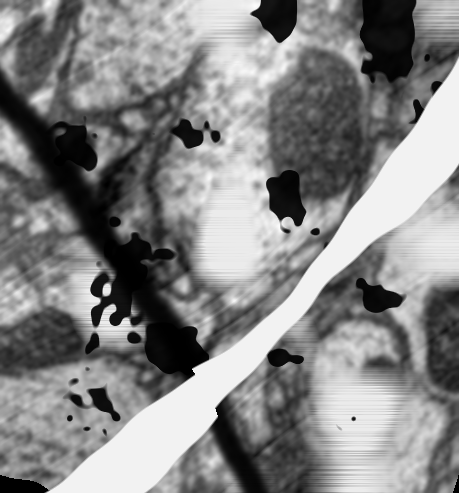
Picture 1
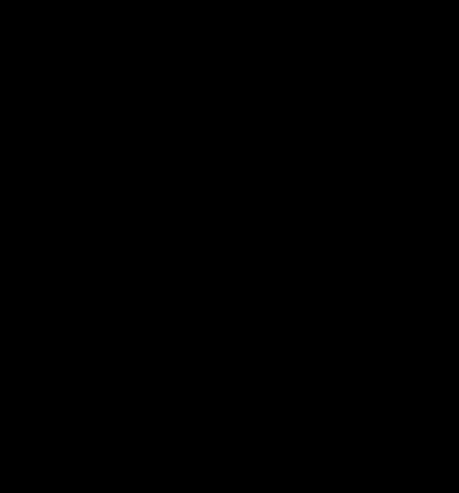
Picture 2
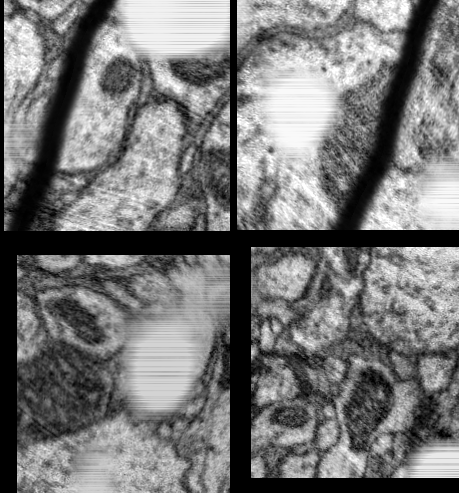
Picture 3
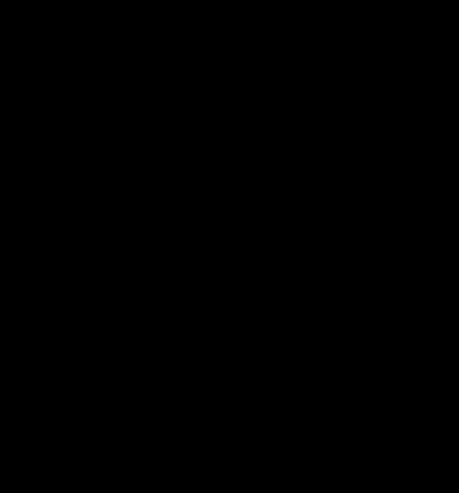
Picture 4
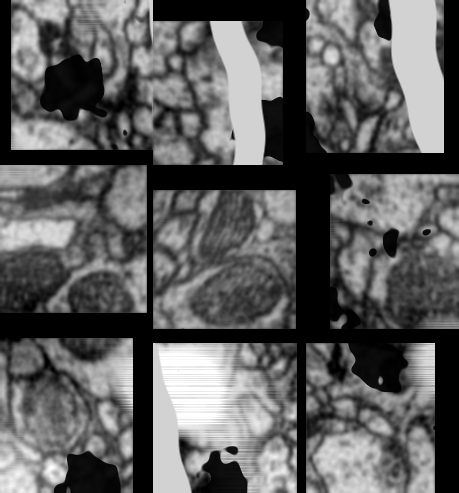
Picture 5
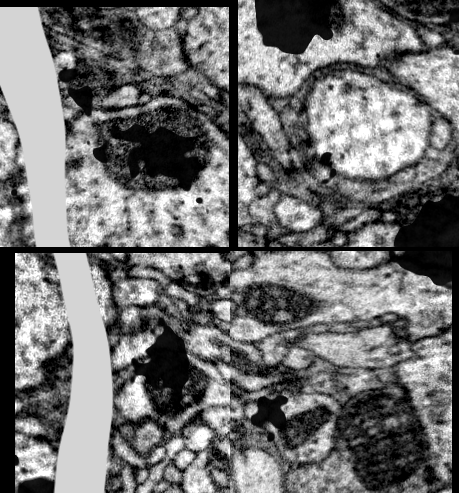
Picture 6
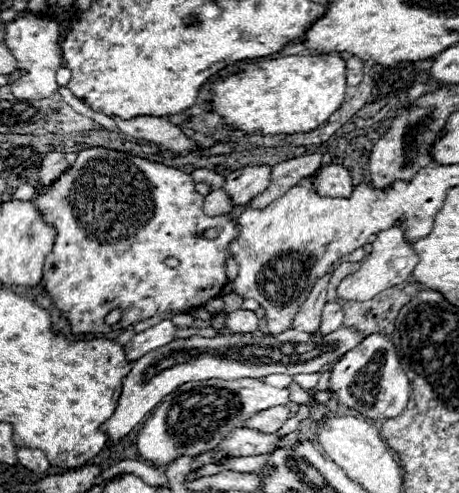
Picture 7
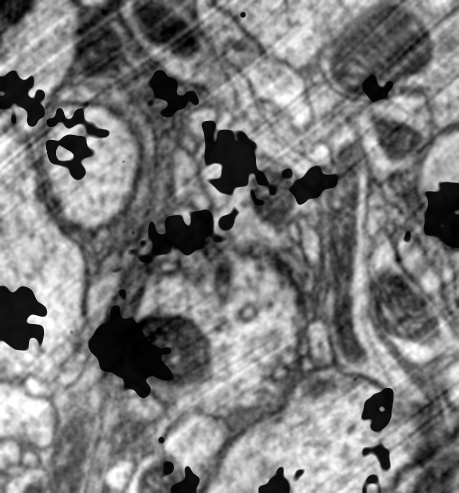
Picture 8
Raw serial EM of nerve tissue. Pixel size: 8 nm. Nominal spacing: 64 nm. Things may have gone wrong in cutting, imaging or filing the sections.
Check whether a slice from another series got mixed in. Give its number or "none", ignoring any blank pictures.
5

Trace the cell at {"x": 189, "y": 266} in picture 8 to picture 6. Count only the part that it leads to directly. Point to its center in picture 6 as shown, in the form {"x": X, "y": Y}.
{"x": 260, "y": 210}

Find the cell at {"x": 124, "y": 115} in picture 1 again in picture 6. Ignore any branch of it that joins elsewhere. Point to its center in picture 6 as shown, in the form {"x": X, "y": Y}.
{"x": 137, "y": 292}

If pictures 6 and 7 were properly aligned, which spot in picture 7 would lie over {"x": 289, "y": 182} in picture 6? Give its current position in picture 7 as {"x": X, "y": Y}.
{"x": 227, "y": 162}

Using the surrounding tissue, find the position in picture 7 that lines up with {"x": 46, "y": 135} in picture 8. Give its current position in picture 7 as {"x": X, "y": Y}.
{"x": 315, "y": 56}

